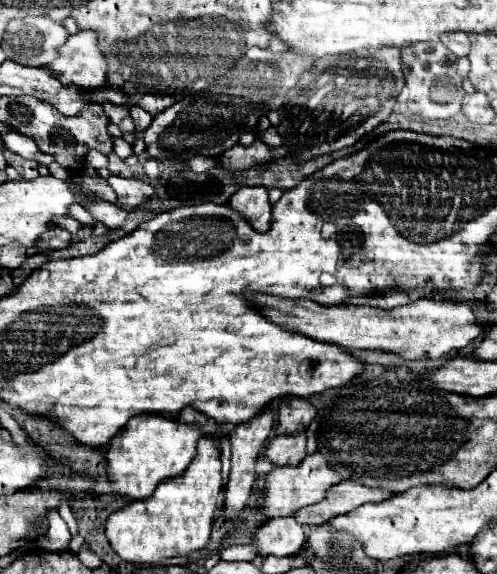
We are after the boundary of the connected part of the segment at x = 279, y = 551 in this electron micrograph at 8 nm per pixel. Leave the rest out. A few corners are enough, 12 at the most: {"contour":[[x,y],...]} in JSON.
{"contour":[[272,518],[254,536],[258,554],[296,554],[306,528]]}

